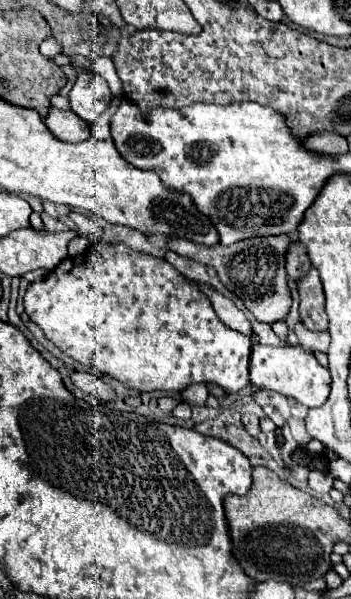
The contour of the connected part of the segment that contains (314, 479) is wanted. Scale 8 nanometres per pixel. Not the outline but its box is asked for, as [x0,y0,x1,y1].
[307,471,333,494]

